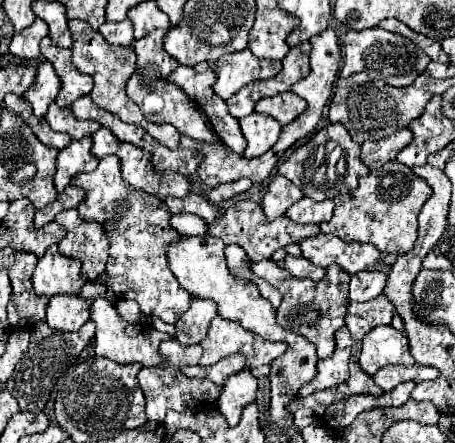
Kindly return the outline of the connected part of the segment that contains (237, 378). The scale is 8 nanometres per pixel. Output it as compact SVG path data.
M241 369L239 373L225 379L217 407L229 425L239 423L245 405L255 401L255 391L257 391L257 379L251 375L249 369Z

